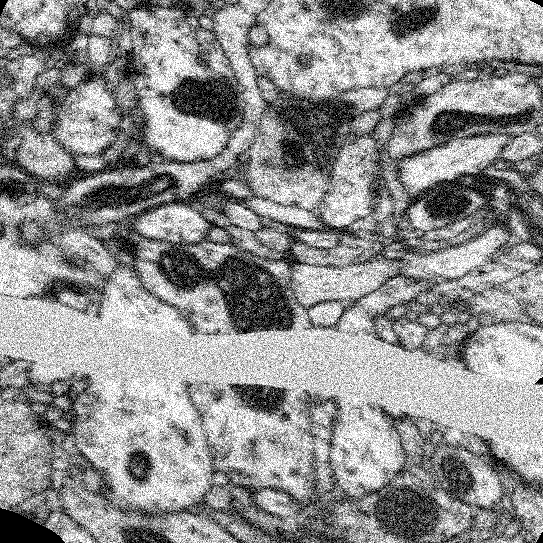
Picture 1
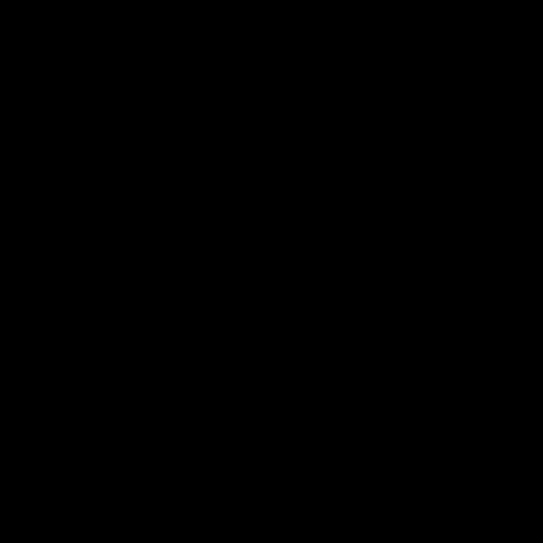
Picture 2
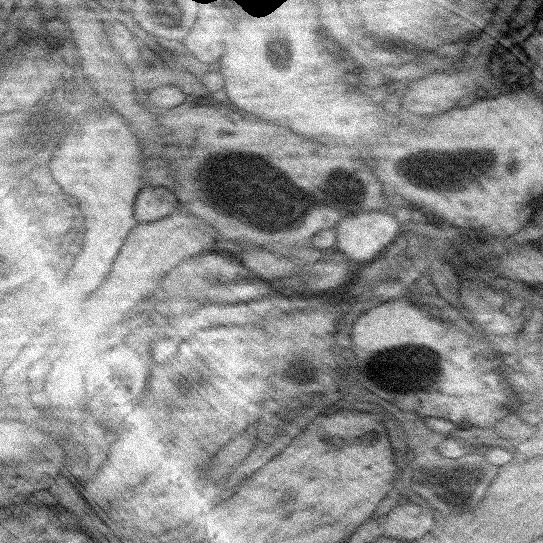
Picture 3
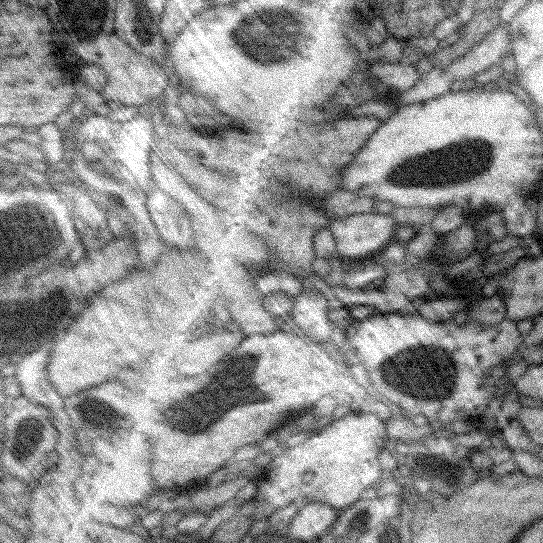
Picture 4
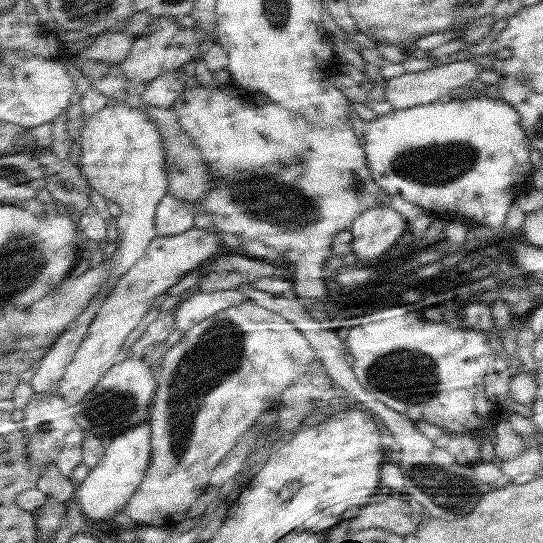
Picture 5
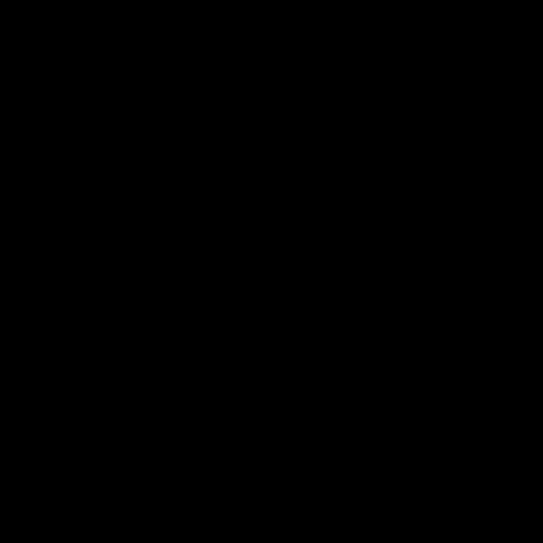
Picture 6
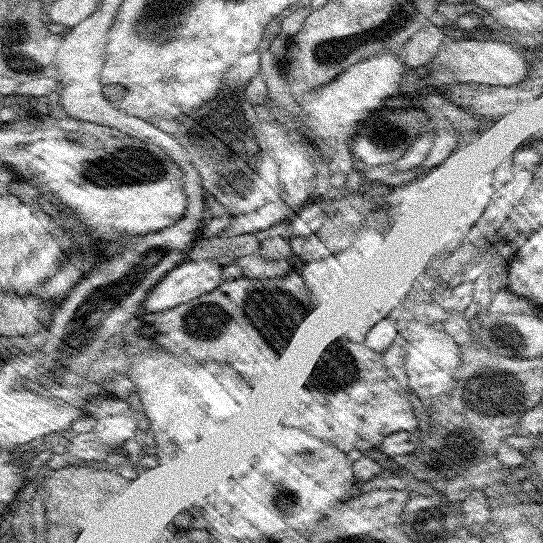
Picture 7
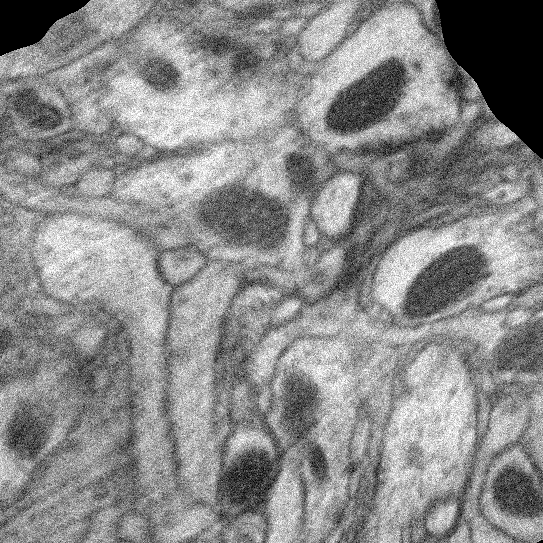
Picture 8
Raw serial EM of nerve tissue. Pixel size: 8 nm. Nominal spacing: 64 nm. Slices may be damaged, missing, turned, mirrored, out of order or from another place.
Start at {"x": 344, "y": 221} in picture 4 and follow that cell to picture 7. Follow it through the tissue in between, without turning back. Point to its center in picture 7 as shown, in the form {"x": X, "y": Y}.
{"x": 194, "y": 278}

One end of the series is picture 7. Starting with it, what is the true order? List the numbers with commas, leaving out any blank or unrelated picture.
7, 1, 3, 8, 5, 4

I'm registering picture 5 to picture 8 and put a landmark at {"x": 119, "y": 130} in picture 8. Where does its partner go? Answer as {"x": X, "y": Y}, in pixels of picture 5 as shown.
{"x": 218, "y": 36}

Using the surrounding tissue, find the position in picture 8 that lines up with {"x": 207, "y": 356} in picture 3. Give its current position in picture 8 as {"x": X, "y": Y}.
{"x": 295, "y": 378}

